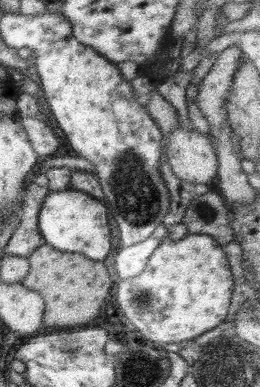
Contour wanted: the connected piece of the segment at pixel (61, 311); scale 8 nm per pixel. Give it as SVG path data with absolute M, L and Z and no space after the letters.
M42 244L28 257L30 269L22 285L36 291L46 301L46 327L76 327L88 325L106 305L110 291L110 275L102 261L92 261L76 252L63 252L50 244Z

